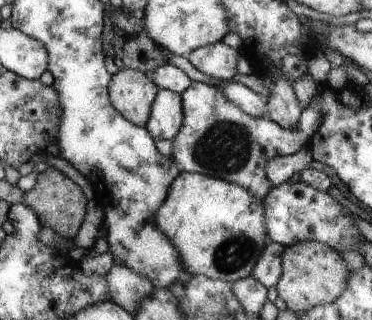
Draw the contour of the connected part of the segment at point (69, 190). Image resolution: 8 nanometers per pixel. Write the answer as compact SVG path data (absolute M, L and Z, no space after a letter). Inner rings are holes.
M49 166L39 168L37 184L33 189L25 192L22 203L29 205L39 215L43 227L55 229L57 235L65 237L65 242L69 243L75 240L75 235L81 227L81 221L85 217L87 199L83 197L81 189L69 177L65 177L63 173Z

